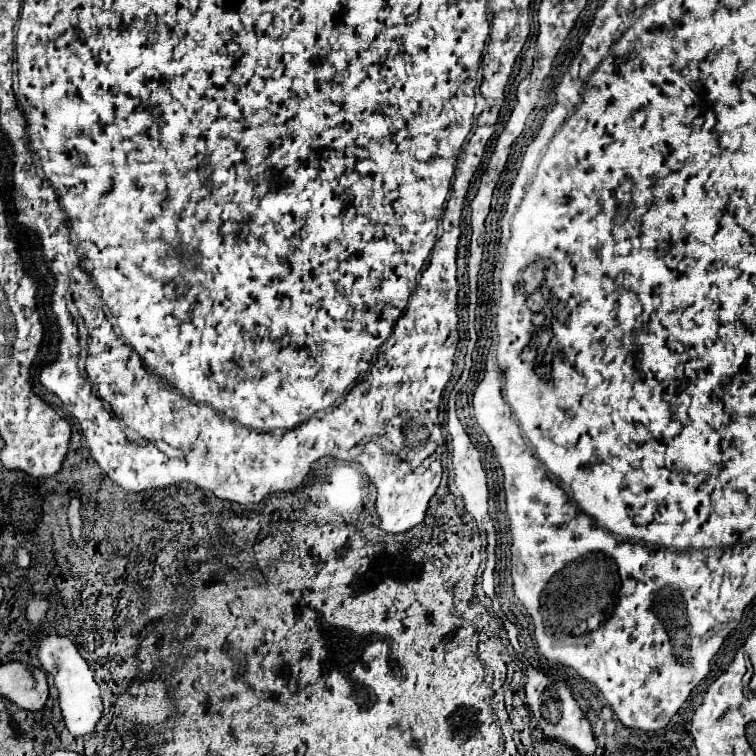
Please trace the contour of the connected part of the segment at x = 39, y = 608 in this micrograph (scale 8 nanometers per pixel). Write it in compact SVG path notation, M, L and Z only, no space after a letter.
M37 595L29 605L27 605L27 617L31 621L31 627L41 627L45 633L45 639L39 643L39 651L37 651L37 659L41 663L41 667L53 675L55 687L59 691L59 705L61 705L61 713L63 713L63 721L65 727L71 735L75 737L87 737L95 733L95 727L99 723L99 719L103 717L103 701L101 701L101 691L99 685L93 679L93 671L89 671L85 659L79 655L77 647L73 641L69 641L67 637L59 637L43 619L45 619L45 611L49 607L49 601L41 595Z

